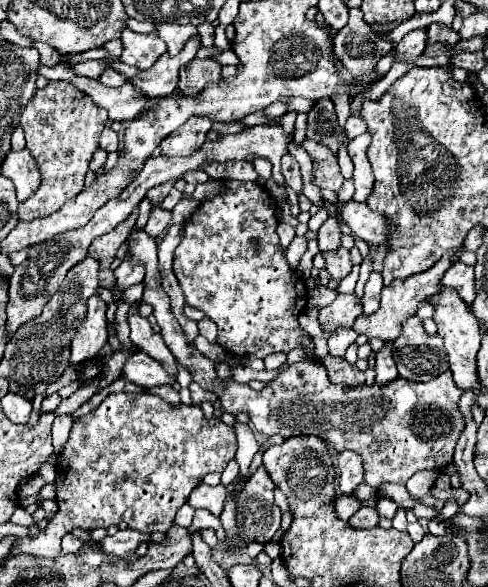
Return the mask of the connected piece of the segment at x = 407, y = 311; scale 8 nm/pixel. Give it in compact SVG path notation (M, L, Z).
M454 249L454 251L448 251L448 255L444 255L434 267L430 267L428 271L420 273L420 275L412 275L410 279L404 279L404 281L394 281L390 287L384 287L382 289L382 301L380 301L380 309L372 315L360 315L356 321L354 321L354 331L358 335L366 335L368 339L380 339L384 343L392 343L400 331L402 331L402 323L416 313L418 309L418 303L422 301L428 301L430 295L434 295L438 289L440 289L440 279L444 275L444 271L450 267L450 257L460 253L460 249Z

